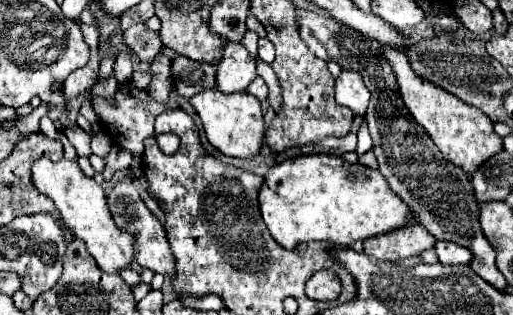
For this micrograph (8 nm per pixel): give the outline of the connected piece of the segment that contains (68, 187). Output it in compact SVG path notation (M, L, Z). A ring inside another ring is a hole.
M38 159L32 165L32 181L40 189L40 193L48 195L54 201L64 225L70 227L76 237L84 239L90 255L104 273L120 273L130 267L130 263L134 261L134 237L114 225L104 189L92 177L84 175L78 161L62 159L58 163L52 163L50 159Z

